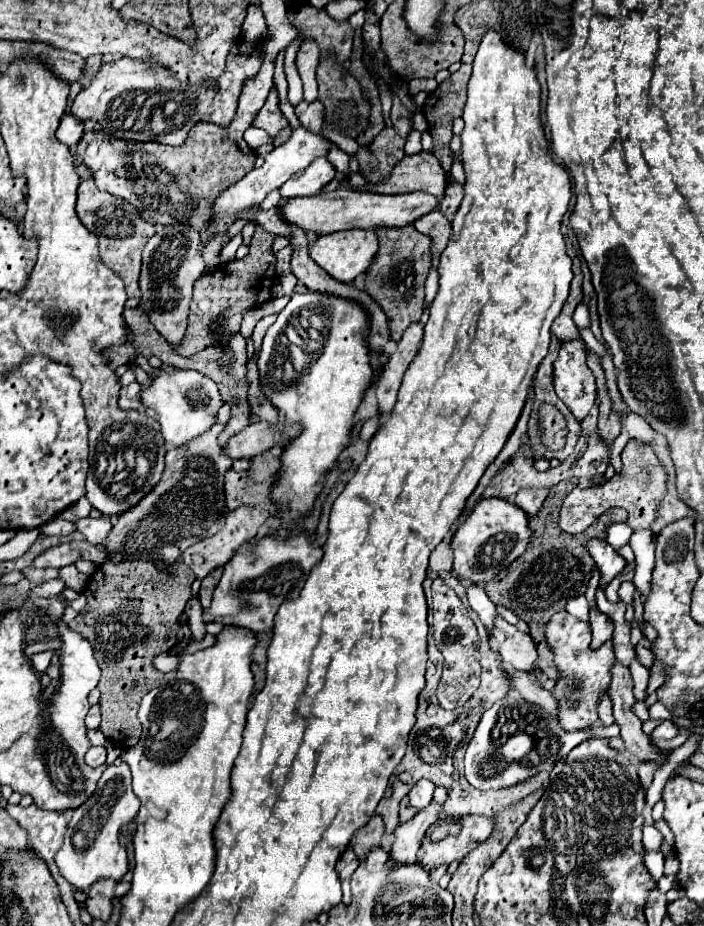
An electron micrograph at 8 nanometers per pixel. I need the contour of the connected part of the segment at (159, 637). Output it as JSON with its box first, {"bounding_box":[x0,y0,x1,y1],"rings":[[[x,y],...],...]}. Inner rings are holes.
{"bounding_box":[75,562,195,750],"rings":[[[105,562],[97,568],[97,572],[89,578],[85,586],[87,604],[79,612],[75,620],[75,630],[91,642],[95,650],[97,664],[101,668],[101,723],[99,730],[109,738],[115,746],[121,750],[133,748],[139,742],[141,736],[141,724],[137,720],[137,710],[141,698],[153,690],[161,682],[161,672],[153,666],[155,656],[161,652],[169,652],[177,646],[177,630],[179,630],[179,616],[183,614],[183,608],[191,596],[191,584],[195,580],[195,574],[191,574],[187,564],[179,562],[179,574],[175,578],[167,578],[167,574],[159,574],[159,570],[153,568],[151,562]]]}

